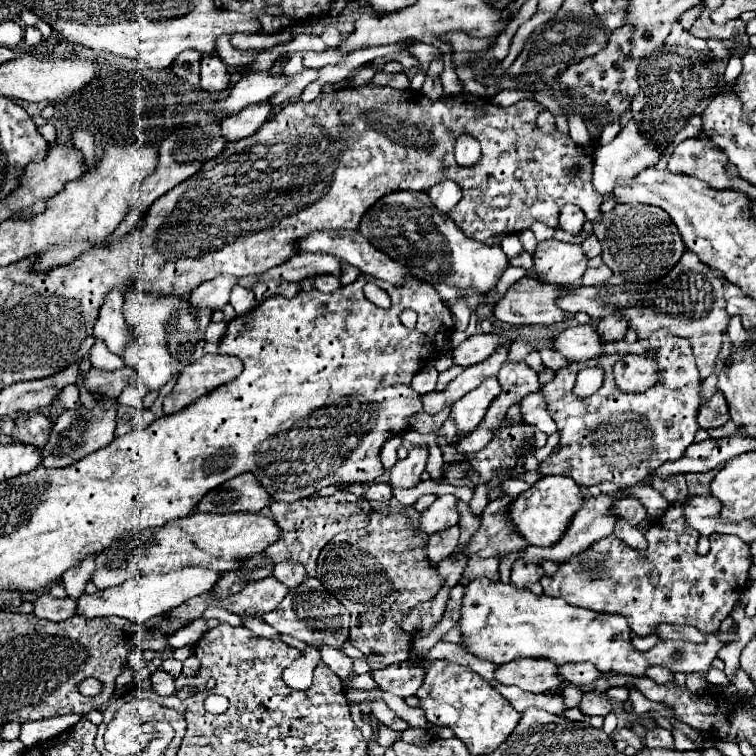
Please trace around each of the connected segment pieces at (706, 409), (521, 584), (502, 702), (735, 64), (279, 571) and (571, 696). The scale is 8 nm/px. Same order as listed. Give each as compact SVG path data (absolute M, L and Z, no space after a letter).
M716 391L716 395L698 409L698 425L702 429L712 429L712 427L720 427L730 419L728 413L728 405L724 401L724 395L720 391Z
M516 561L512 565L512 575L510 575L510 583L516 585L518 589L524 589L530 583L538 583L542 579L544 571L540 565L520 565L520 561Z
M434 663L416 695L420 697L420 707L424 709L426 719L432 725L452 727L456 737L466 743L472 755L488 755L496 751L522 719L510 701L488 685L488 681L454 663Z
M731 57L726 66L726 70L724 73L724 79L727 83L735 80L738 75L742 72L742 62L738 57Z
M286 561L284 565L274 565L272 577L276 577L288 589L294 589L304 581L304 569L300 569L300 565L294 561Z
M568 685L562 693L564 693L564 705L566 705L568 709L570 709L570 707L578 707L580 697L584 695L582 689L578 689L578 687L574 687L574 685Z

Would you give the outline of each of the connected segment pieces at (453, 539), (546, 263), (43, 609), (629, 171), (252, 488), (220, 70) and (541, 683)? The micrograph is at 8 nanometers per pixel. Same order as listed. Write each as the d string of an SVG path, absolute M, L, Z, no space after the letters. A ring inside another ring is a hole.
M454 525L454 527L448 527L448 529L428 537L428 541L426 541L428 559L432 563L438 563L438 561L450 557L458 545L458 535L460 535L460 529L458 529L458 525Z
M548 239L540 241L534 251L534 273L542 283L568 285L576 283L586 271L586 255L578 245Z
M40 593L34 601L34 615L50 621L64 621L72 615L76 615L76 605L74 599L64 597L64 599L54 599L50 593Z
M628 121L626 127L616 135L616 139L606 145L606 147L596 147L594 153L594 167L592 167L592 185L594 189L608 197L614 187L618 185L618 181L626 181L636 177L642 169L646 169L648 165L654 165L660 157L660 149L656 149L656 145L652 145L652 141L644 141L644 137L640 137L638 131L638 121Z
M246 473L208 491L196 505L196 511L208 511L208 513L260 511L268 503L270 495L262 489L262 485L256 481L252 473Z
M206 53L200 61L200 87L206 91L222 91L230 83L230 73L220 55Z
M516 659L496 665L494 679L502 685L516 685L530 693L548 693L562 683L556 665L544 659Z

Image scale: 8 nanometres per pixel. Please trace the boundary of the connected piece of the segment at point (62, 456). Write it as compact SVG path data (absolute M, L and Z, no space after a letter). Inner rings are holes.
M104 401L102 407L96 405L92 411L64 411L56 425L52 427L50 441L42 449L42 465L44 467L68 467L80 461L82 457L106 447L114 439L114 427L116 427L116 403Z

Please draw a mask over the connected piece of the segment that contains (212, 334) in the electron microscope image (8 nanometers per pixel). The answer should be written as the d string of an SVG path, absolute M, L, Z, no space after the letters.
M222 321L222 323L212 323L212 325L208 325L204 339L206 339L206 341L212 341L212 343L218 343L218 341L222 339L224 331L226 331L226 323L224 323L224 321Z

